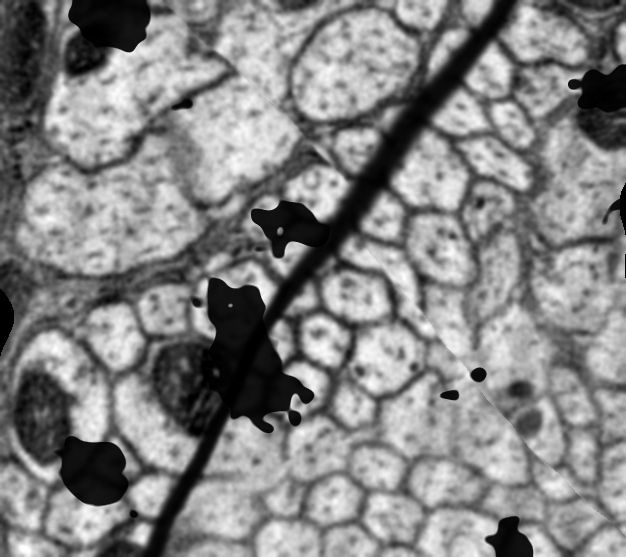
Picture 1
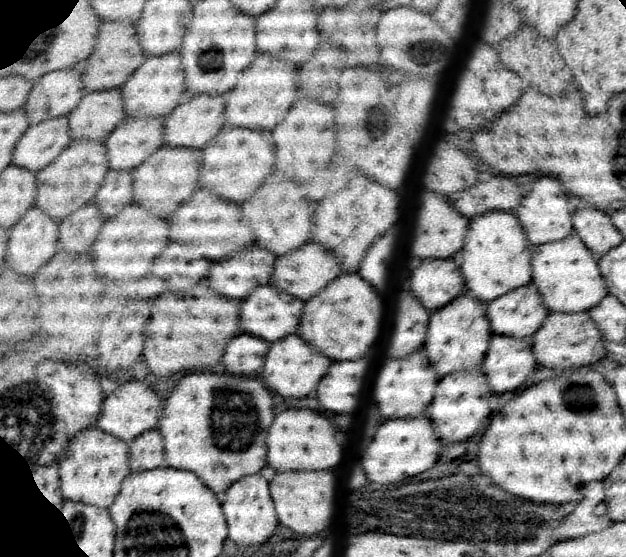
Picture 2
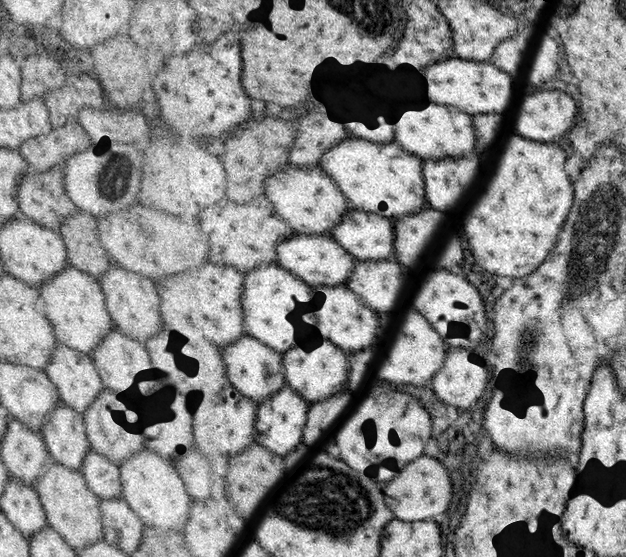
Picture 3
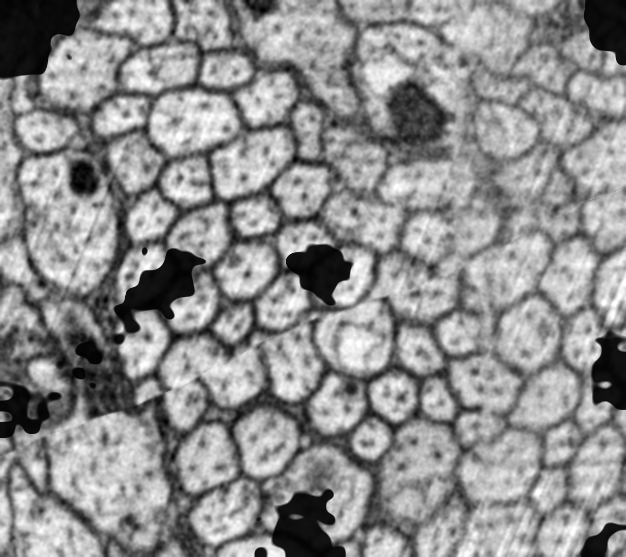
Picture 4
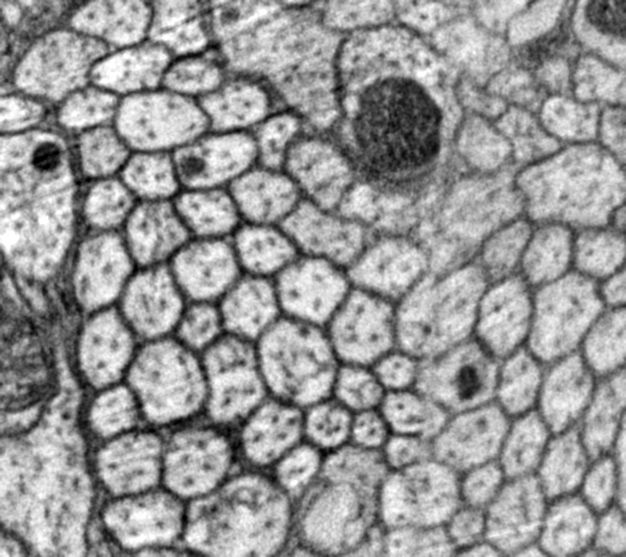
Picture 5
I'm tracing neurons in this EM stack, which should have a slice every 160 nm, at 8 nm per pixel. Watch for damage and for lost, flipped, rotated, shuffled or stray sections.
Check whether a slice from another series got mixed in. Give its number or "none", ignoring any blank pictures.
none

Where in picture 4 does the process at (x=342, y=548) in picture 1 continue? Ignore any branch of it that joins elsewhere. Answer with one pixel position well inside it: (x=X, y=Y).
(x=549, y=398)

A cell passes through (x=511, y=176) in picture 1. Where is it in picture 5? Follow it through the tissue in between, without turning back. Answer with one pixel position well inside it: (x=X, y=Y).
(x=239, y=105)

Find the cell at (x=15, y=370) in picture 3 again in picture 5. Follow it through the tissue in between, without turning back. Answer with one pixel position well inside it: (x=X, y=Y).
(x=568, y=388)

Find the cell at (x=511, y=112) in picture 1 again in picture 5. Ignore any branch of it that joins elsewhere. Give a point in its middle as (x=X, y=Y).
(x=190, y=76)

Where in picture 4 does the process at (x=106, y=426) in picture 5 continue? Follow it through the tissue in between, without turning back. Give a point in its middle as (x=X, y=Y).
(x=185, y=397)

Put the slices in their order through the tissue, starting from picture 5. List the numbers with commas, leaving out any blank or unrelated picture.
5, 4, 2, 3, 1

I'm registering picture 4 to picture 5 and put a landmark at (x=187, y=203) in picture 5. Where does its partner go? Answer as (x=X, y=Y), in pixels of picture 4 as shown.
(x=219, y=223)

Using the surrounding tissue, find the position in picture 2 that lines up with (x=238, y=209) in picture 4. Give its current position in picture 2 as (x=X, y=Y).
(x=453, y=308)

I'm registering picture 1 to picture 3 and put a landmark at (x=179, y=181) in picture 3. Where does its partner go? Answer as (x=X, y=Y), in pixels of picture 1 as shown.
(x=491, y=353)

